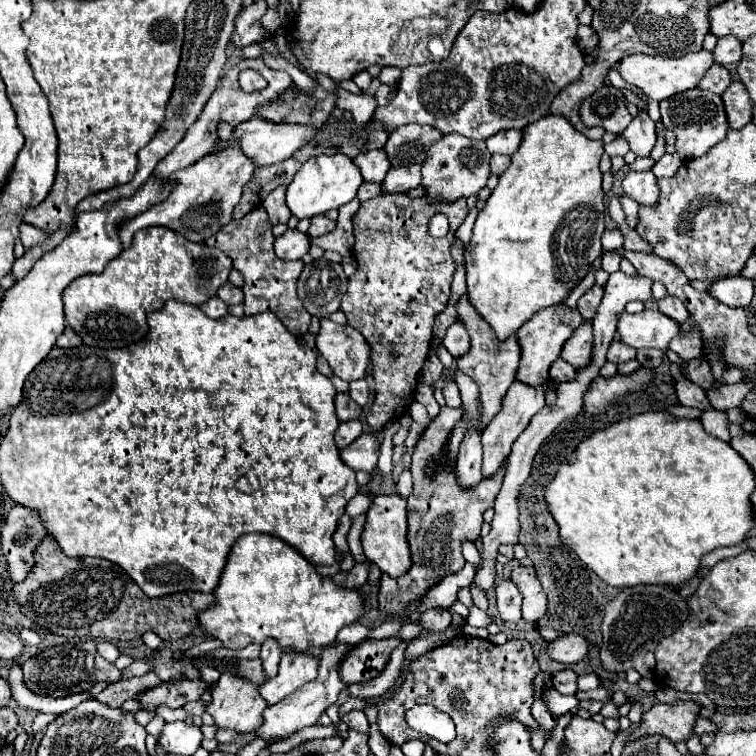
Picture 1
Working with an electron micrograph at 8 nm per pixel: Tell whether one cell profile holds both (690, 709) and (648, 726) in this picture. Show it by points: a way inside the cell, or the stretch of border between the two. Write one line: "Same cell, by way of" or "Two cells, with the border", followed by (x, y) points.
Same cell, by way of (670, 717)

